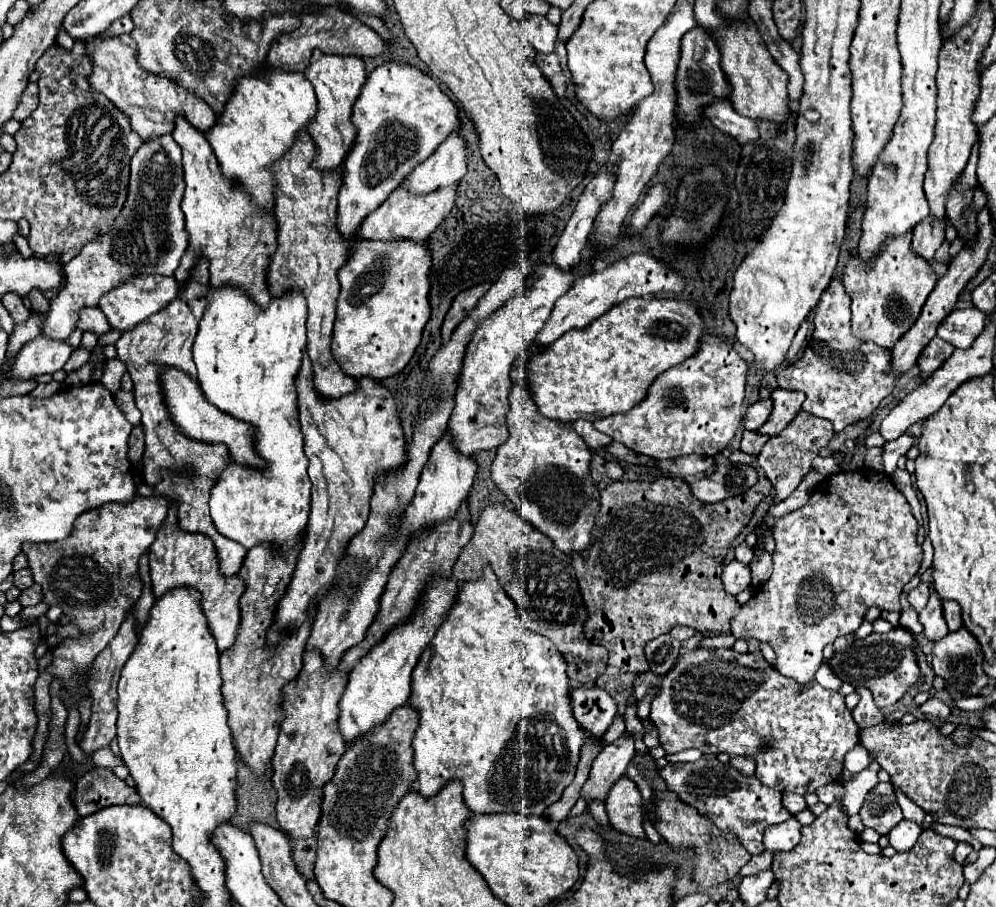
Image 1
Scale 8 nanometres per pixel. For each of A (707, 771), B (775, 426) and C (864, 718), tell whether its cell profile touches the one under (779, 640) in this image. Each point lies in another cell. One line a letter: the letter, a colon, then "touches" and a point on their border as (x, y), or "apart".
A: apart
B: apart
C: apart

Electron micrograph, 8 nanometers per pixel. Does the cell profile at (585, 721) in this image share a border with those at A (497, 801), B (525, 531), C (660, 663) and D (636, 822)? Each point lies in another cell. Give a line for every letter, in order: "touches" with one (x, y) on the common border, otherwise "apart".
A: touches (572, 712)
B: touches (582, 684)
C: apart
D: apart

